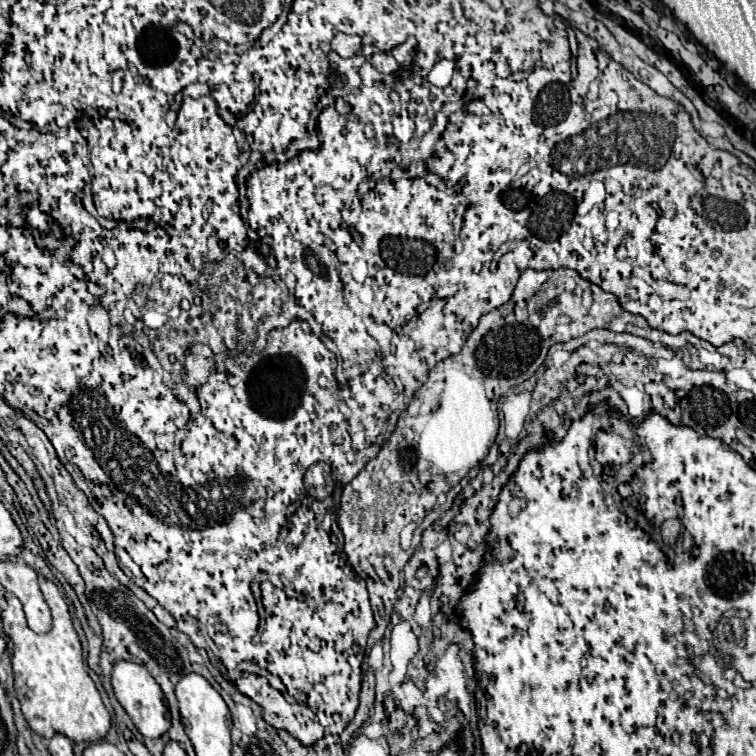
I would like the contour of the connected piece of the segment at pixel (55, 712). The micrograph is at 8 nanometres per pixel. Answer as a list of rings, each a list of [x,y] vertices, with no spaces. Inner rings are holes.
[[[40,578],[40,588],[54,618],[52,630],[48,634],[36,634],[28,628],[26,616],[22,614],[22,604],[16,596],[10,594],[6,598],[6,608],[2,610],[4,632],[14,644],[14,688],[22,704],[22,714],[28,720],[30,728],[42,738],[64,734],[74,742],[98,742],[106,738],[110,730],[110,714],[84,666],[82,644],[72,626],[72,618],[60,590],[46,578]]]

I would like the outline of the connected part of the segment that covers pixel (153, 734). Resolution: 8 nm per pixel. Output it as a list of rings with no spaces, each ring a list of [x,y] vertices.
[[[120,660],[114,666],[114,674],[112,674],[112,686],[114,686],[114,694],[118,698],[118,702],[122,704],[122,708],[128,712],[130,720],[134,722],[134,726],[140,730],[140,734],[144,734],[146,738],[160,738],[162,734],[168,732],[170,728],[170,712],[166,706],[166,698],[160,690],[160,686],[156,684],[156,680],[148,674],[146,668],[142,668],[136,662],[126,662]]]

